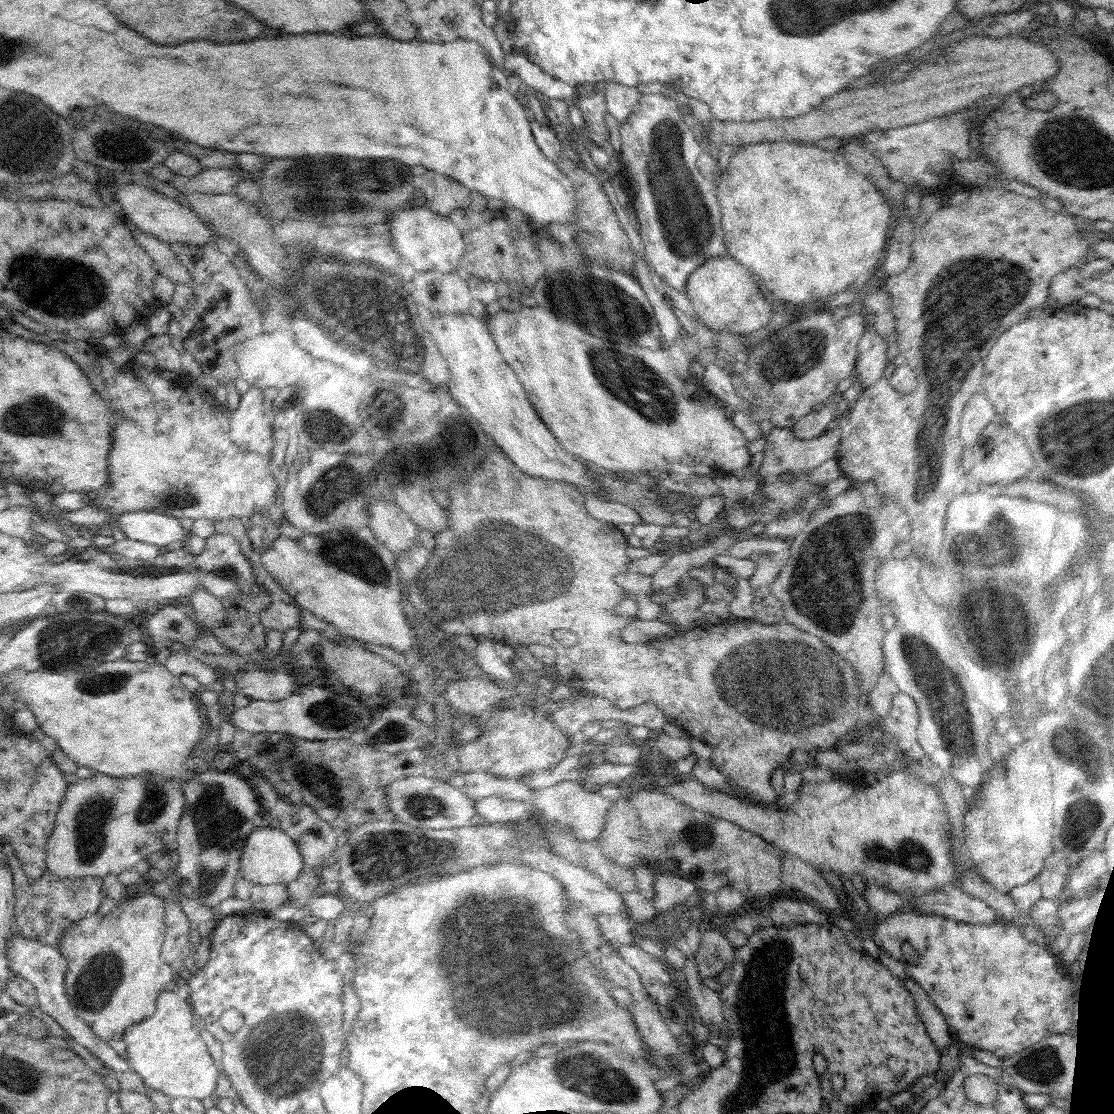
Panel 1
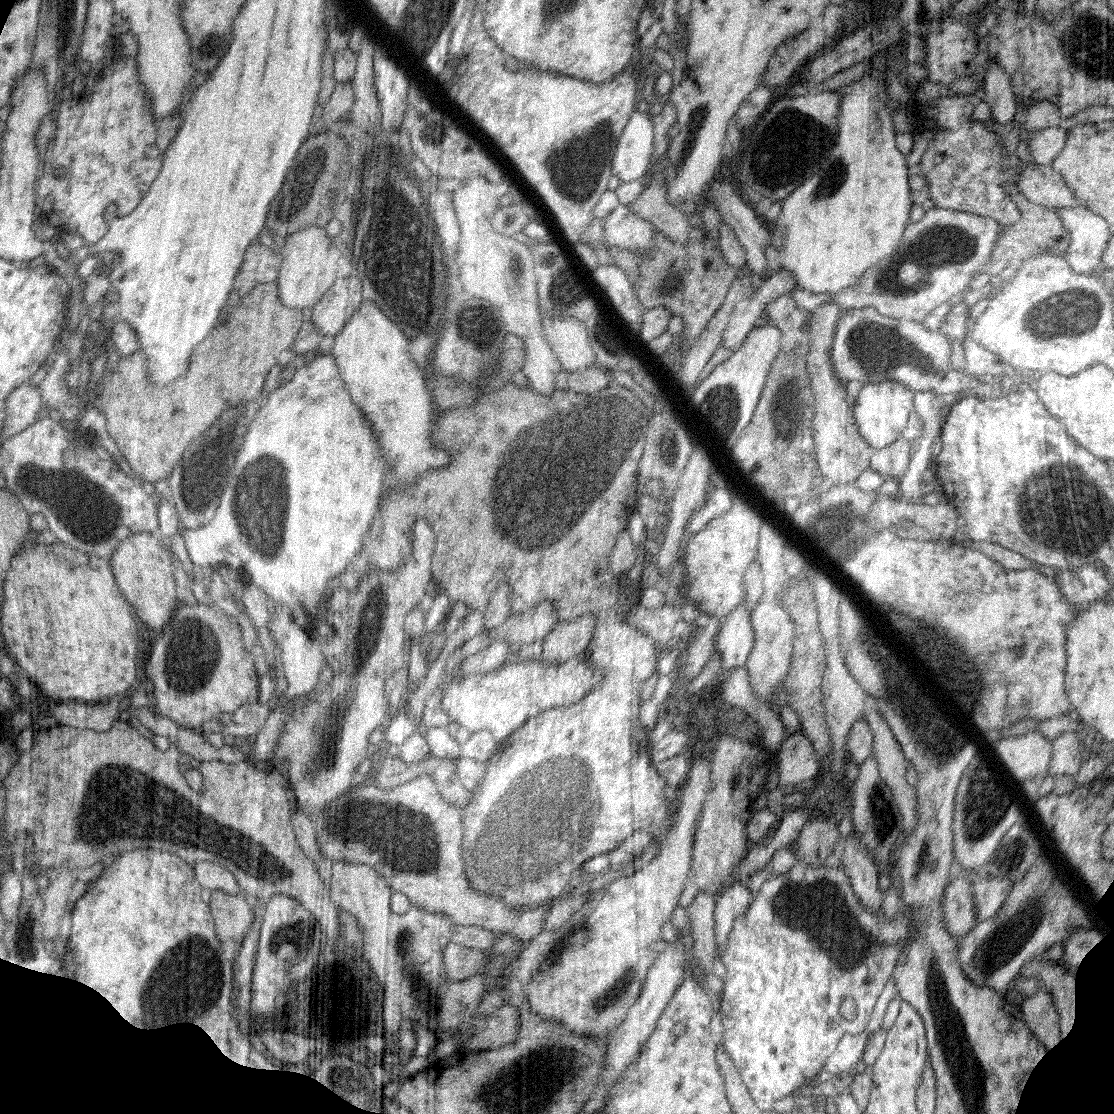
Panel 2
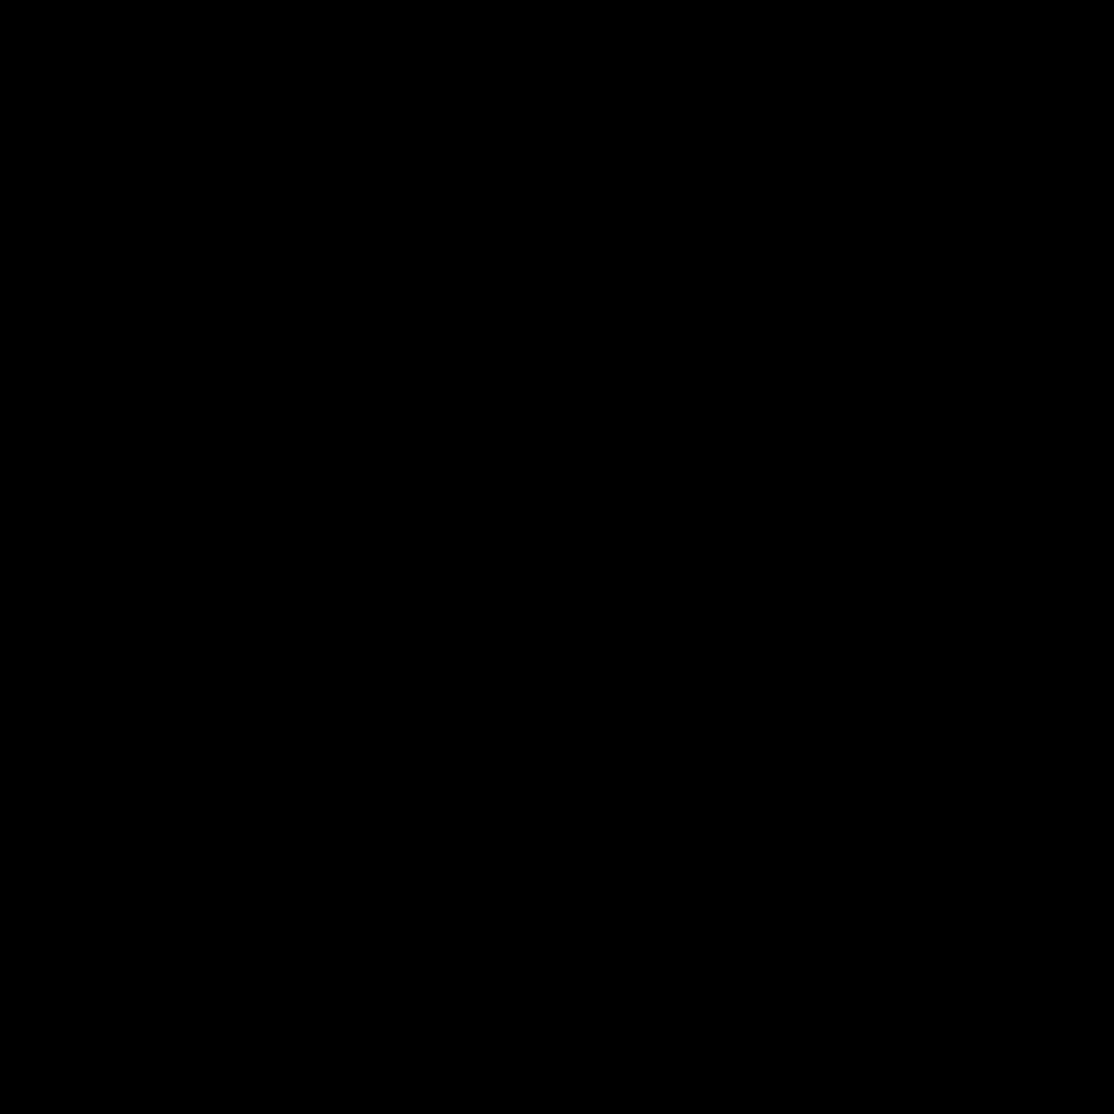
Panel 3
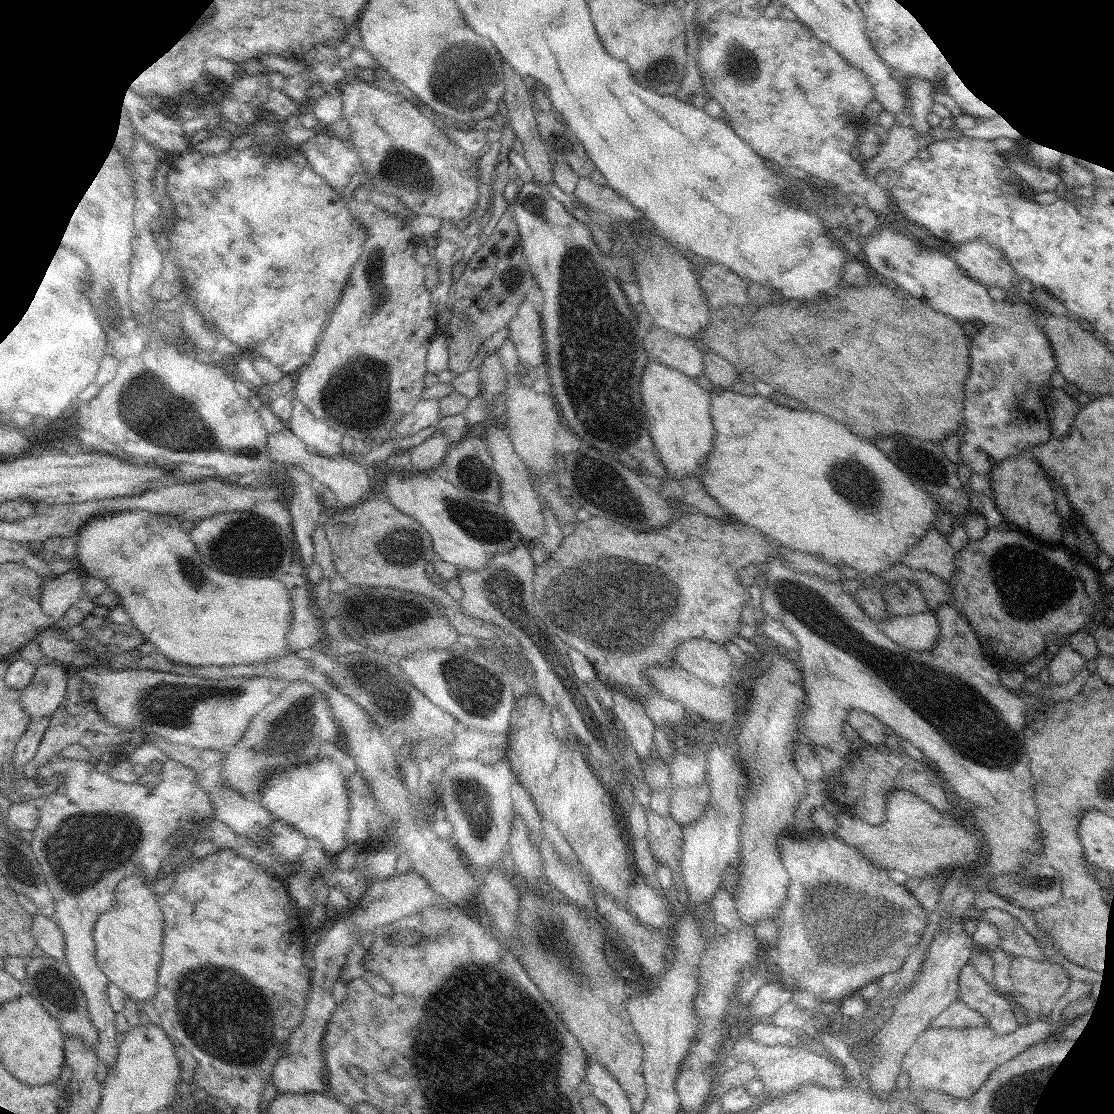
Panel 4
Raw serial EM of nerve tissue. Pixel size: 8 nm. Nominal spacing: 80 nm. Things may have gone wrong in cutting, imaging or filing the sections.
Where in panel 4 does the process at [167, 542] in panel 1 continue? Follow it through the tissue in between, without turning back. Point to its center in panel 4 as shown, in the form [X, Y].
[312, 433]

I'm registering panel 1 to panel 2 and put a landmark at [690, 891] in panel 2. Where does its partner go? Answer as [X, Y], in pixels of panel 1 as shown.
[799, 858]

